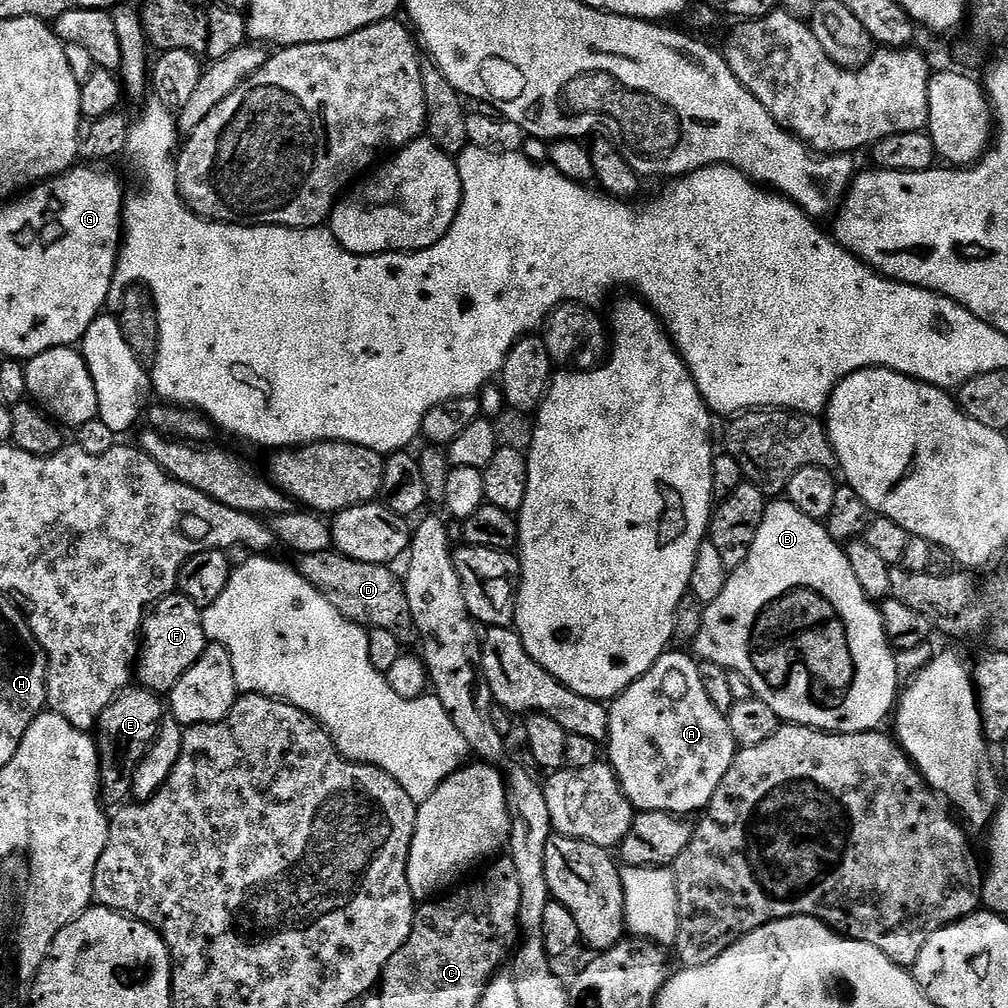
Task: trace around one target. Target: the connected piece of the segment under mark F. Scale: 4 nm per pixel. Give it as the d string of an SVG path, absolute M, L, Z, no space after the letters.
M165 596L144 617L142 635L138 641L138 659L134 665L135 679L157 694L171 693L178 678L182 678L182 674L190 670L190 666L203 654L205 647L202 609L185 596Z

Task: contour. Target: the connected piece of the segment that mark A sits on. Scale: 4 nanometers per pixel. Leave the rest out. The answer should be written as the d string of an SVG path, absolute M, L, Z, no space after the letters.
M675 650L665 652L642 678L611 701L608 708L606 760L616 771L626 798L637 813L665 812L681 818L691 817L691 812L703 813L722 778L726 778L726 770L730 770L738 751L734 734L730 734L727 715L720 713L710 700L699 673L699 663L689 656Z

